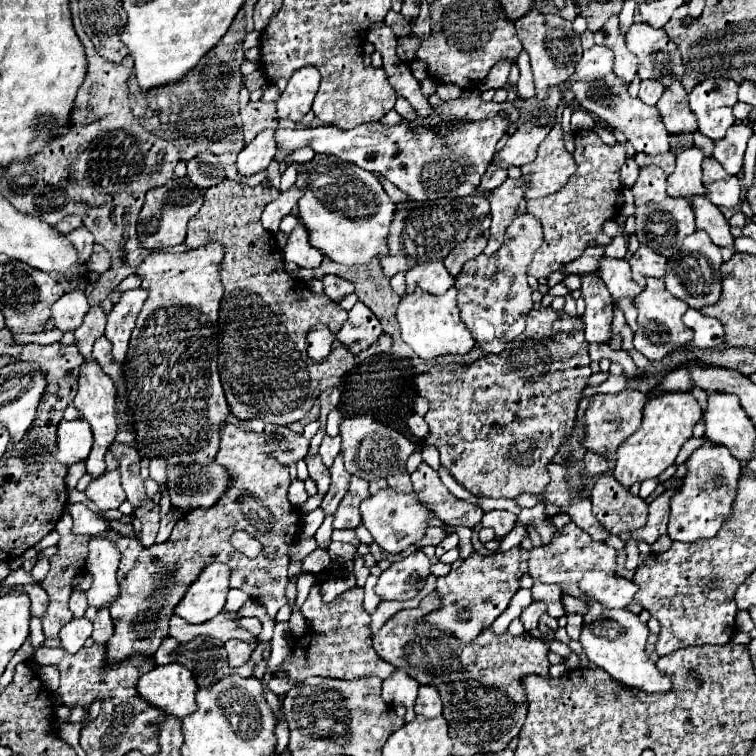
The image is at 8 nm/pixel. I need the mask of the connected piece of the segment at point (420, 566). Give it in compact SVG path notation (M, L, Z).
M416 550L382 572L376 584L376 594L382 600L410 600L424 588L428 576L430 560L422 550Z

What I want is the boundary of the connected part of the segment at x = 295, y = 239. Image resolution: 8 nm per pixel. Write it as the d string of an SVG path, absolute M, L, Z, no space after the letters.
M302 222L296 224L296 228L290 232L288 244L284 248L286 262L296 262L300 268L318 268L322 264L322 252L318 252L306 236L306 228L302 228Z

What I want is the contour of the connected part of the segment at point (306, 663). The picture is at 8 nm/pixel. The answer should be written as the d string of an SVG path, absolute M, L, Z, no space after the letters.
M320 584L312 586L310 596L302 606L302 614L306 618L306 632L294 638L296 642L292 644L292 652L282 662L282 672L288 682L298 684L308 676L330 676L344 680L378 676L384 680L394 672L394 666L376 656L372 648L370 614L364 612L362 600L364 600L362 588L352 588L334 602L326 604L322 602Z

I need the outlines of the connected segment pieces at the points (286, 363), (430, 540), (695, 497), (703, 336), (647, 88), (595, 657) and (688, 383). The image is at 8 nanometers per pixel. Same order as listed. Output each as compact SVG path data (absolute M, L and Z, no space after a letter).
M224 180L206 190L204 206L190 220L188 236L184 244L188 248L198 248L208 242L220 242L226 248L224 262L220 264L222 284L226 290L224 290L224 302L220 304L220 322L218 322L218 330L220 330L218 370L220 370L220 380L226 392L230 412L240 420L260 418L264 422L272 422L278 426L290 426L292 422L304 418L306 412L310 412L312 404L316 402L322 390L340 384L342 376L350 372L350 368L354 366L354 356L338 340L332 344L330 356L324 358L322 362L312 362L310 356L306 354L306 334L316 322L326 324L334 334L338 334L348 314L338 304L334 304L324 292L314 294L304 282L300 288L298 280L284 270L282 252L276 246L274 236L266 232L260 224L260 214L264 206L276 198L278 198L276 188L266 188L266 186L246 188L233 180Z
M430 526L430 530L428 530L426 536L418 542L418 546L428 546L428 544L430 544L430 546L438 546L438 544L444 540L446 534L448 534L448 532L446 532L444 528L432 528L432 526Z
M704 440L704 444L694 450L686 462L686 476L670 500L670 524L668 536L678 542L696 542L712 538L718 534L720 526L728 518L736 500L736 486L740 472L740 462L730 456L728 448Z
M688 310L682 316L684 324L694 330L692 344L698 348L722 348L724 346L724 328L716 318L704 316L698 310Z
M642 80L640 82L640 100L648 106L656 106L664 94L664 86L658 80Z
M622 608L622 610L608 610L608 618L602 620L602 624L600 624L600 620L596 620L590 626L584 626L582 636L580 636L580 644L586 652L586 656L590 658L590 662L604 668L620 684L644 690L648 694L668 692L672 688L670 676L662 674L656 668L656 664L650 662L650 658L646 654L648 636L650 636L650 630L648 630L646 622L640 622L636 614Z
M686 366L676 368L672 372L668 372L658 386L654 388L654 394L662 394L662 392L690 392L694 388L694 382L690 380L690 372L686 372Z

